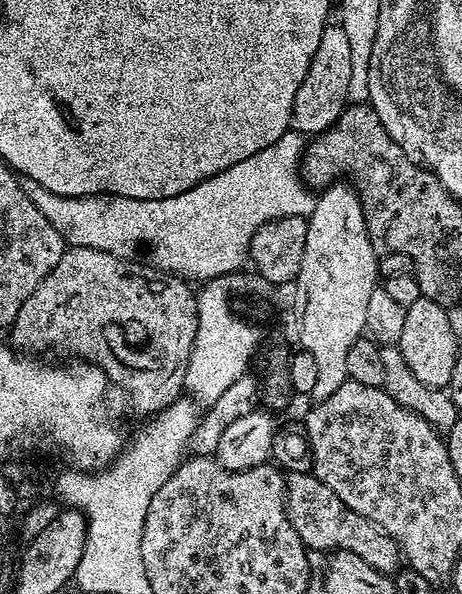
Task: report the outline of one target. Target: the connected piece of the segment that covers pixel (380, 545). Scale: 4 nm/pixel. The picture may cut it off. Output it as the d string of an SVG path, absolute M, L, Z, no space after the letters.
M310 473L288 475L285 484L285 511L291 520L291 528L299 532L299 540L310 551L325 550L332 552L334 550L346 550L355 552L355 556L367 560L373 570L380 574L396 575L403 562L403 555L397 542L391 536L387 536L371 520L359 516L359 512L351 512L323 480L319 480Z

